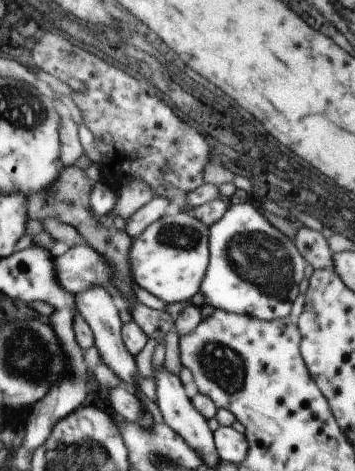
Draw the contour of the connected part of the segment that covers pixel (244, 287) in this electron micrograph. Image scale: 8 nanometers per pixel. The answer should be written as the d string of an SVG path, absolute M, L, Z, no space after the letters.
M235 200L224 216L209 228L209 266L201 283L201 297L204 305L215 310L254 316L260 320L287 318L294 299L298 297L300 281L304 279L305 257L294 247L294 243L284 237L276 227L272 227L252 205L250 200Z

